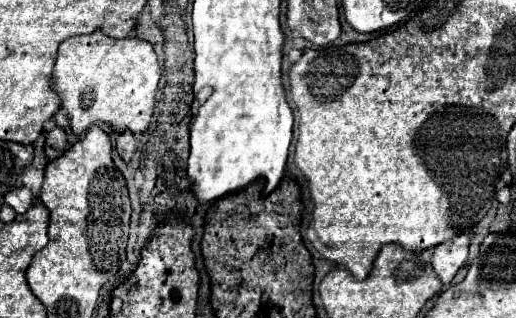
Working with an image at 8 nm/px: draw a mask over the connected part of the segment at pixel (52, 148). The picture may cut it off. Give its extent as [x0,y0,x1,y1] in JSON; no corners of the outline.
[45,126,67,160]

